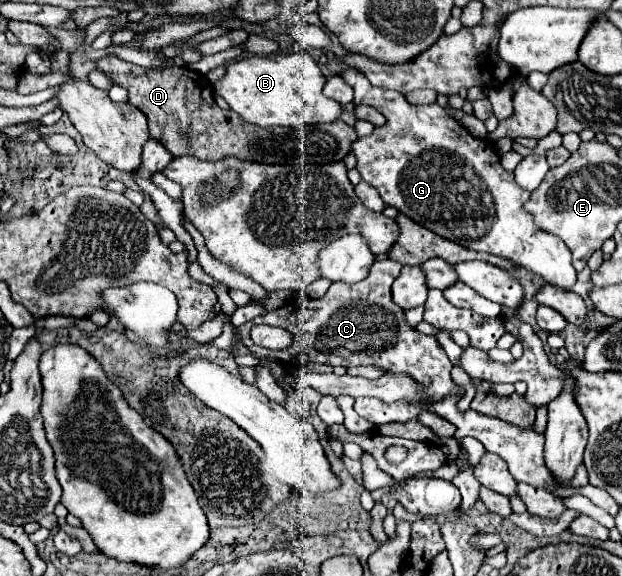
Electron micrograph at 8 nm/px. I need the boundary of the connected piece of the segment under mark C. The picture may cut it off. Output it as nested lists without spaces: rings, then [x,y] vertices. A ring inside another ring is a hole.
[[[381,260],[371,266],[369,276],[363,282],[357,284],[345,284],[345,282],[333,282],[331,288],[323,298],[317,300],[307,300],[303,306],[303,312],[299,310],[299,322],[293,318],[285,318],[285,314],[279,312],[267,312],[261,314],[243,326],[237,328],[239,340],[257,356],[271,356],[281,362],[307,358],[311,362],[321,362],[321,364],[331,364],[331,366],[379,366],[385,372],[393,374],[407,374],[415,382],[419,382],[425,390],[425,398],[421,402],[393,402],[387,404],[379,398],[357,398],[354,402],[354,409],[357,414],[373,422],[375,426],[379,424],[389,424],[389,422],[407,422],[411,418],[417,418],[425,406],[431,402],[439,402],[443,398],[463,394],[461,386],[453,382],[451,378],[451,368],[453,364],[449,362],[445,350],[433,336],[423,336],[415,328],[411,328],[405,320],[405,312],[401,306],[395,306],[391,298],[391,284],[399,276],[401,264],[393,260]],[[255,324],[271,324],[271,326],[281,326],[289,328],[293,332],[295,342],[285,348],[285,350],[267,350],[261,346],[255,346],[249,338],[249,330]]]

